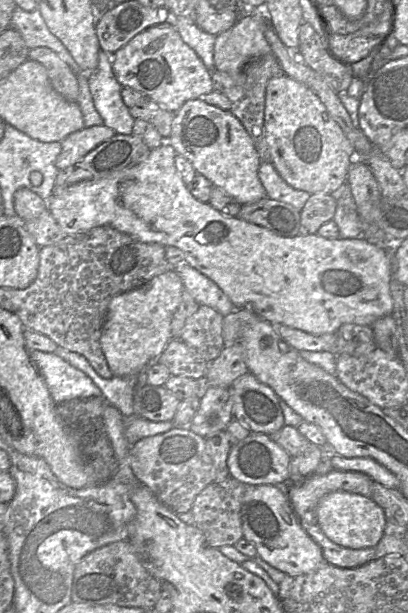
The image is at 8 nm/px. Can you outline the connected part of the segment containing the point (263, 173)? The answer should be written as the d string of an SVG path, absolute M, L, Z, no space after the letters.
M262 162L258 170L259 179L265 189L266 198L280 201L301 212L311 194L289 186L271 163Z

